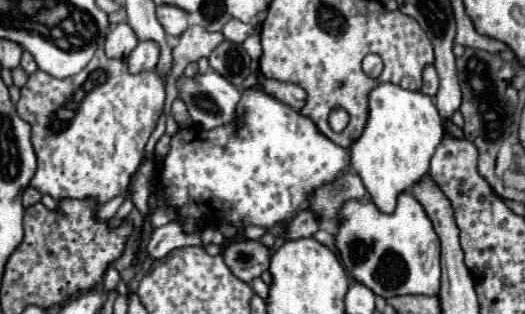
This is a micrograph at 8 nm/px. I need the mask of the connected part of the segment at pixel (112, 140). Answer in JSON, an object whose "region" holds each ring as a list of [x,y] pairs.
{"region":[[[102,48],[96,50],[94,58],[84,70],[70,78],[54,78],[42,70],[34,72],[22,88],[22,96],[16,104],[20,118],[32,126],[32,146],[38,156],[38,168],[30,180],[30,186],[40,190],[42,194],[50,194],[54,200],[66,196],[92,196],[100,204],[106,204],[114,196],[120,196],[128,188],[130,176],[142,162],[144,146],[162,116],[162,108],[162,78],[156,72],[130,74],[124,60],[108,60]]]}

